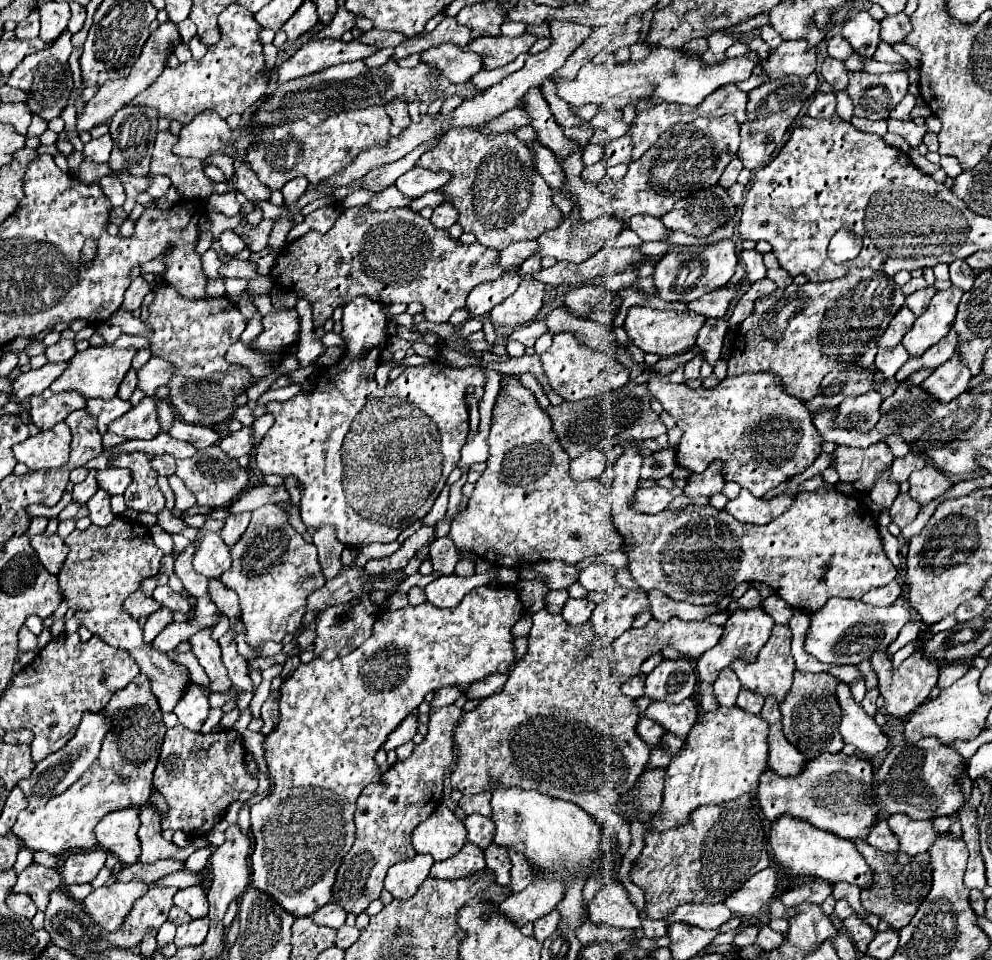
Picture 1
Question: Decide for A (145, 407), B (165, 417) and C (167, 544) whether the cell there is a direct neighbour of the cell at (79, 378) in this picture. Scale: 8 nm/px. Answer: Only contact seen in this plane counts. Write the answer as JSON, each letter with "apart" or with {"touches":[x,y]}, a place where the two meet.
{"A":"apart","B":"apart","C":"apart"}

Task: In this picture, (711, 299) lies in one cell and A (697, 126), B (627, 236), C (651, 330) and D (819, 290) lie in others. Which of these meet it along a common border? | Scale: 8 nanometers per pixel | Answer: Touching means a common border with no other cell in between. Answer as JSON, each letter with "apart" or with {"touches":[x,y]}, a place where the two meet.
{"A":"apart","B":"apart","C":{"touches":[697,312]},"D":"apart"}

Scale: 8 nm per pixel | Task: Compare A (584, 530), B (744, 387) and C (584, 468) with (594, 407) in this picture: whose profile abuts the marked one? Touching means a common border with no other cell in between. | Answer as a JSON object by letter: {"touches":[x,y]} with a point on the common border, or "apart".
{"A":{"touches":[556,435]},"B":{"touches":[648,387]},"C":{"touches":[583,452]}}

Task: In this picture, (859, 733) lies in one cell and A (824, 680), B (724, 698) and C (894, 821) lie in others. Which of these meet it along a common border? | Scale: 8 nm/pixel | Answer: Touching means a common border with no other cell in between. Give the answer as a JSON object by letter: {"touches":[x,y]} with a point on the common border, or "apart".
{"A":{"touches":[840,713]},"B":"apart","C":"apart"}

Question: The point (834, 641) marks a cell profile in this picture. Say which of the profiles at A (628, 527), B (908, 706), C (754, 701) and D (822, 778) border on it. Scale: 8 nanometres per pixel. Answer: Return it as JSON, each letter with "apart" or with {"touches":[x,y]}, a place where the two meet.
{"A":{"touches":[839,597]},"B":{"touches":[877,651]},"C":"apart","D":"apart"}

